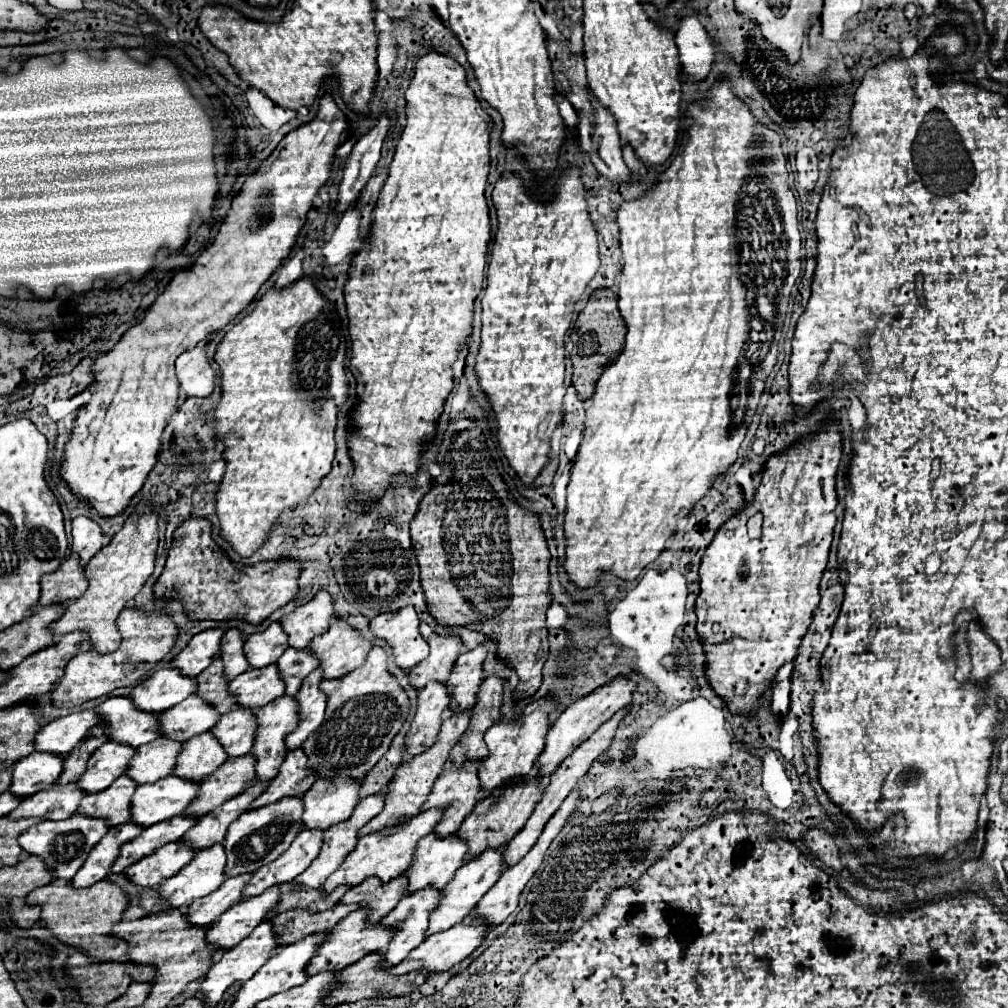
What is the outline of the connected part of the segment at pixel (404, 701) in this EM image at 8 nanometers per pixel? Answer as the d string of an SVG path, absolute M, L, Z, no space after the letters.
M373 647L359 669L341 679L321 681L319 689L327 693L327 709L323 725L301 745L307 755L307 767L313 769L319 779L363 779L387 753L393 737L403 727L409 713L409 697L399 687L397 679L389 675L387 655L381 647Z

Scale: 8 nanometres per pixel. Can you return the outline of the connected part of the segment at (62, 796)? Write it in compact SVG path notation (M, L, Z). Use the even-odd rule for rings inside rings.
M75 783L67 785L53 785L51 789L45 789L43 793L35 793L35 797L23 799L15 811L11 811L7 817L21 819L21 817L41 817L41 819L67 819L75 813L79 801L85 797L81 789L75 787Z

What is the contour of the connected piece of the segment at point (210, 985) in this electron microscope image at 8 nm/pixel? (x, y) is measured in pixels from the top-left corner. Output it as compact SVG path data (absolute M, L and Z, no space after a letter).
M265 921L265 923L257 925L257 927L253 929L253 933L251 933L249 937L245 937L239 945L227 949L227 951L223 953L223 957L207 971L205 981L203 981L203 983L199 985L199 989L197 989L199 993L203 993L203 997L201 997L203 1005L215 1007L215 1005L223 999L223 993L225 993L229 987L233 987L235 983L243 983L243 981L247 981L247 979L251 979L251 977L255 975L255 971L259 969L259 965L263 965L263 963L265 963L267 959L271 959L275 953L279 953L277 937L275 937L273 931L271 931L271 921Z

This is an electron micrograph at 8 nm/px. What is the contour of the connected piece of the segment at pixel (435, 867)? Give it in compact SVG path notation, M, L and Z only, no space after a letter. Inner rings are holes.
M435 833L423 837L415 849L413 863L403 871L407 877L407 895L423 889L443 889L455 871L465 863L467 843L457 835L439 839Z

